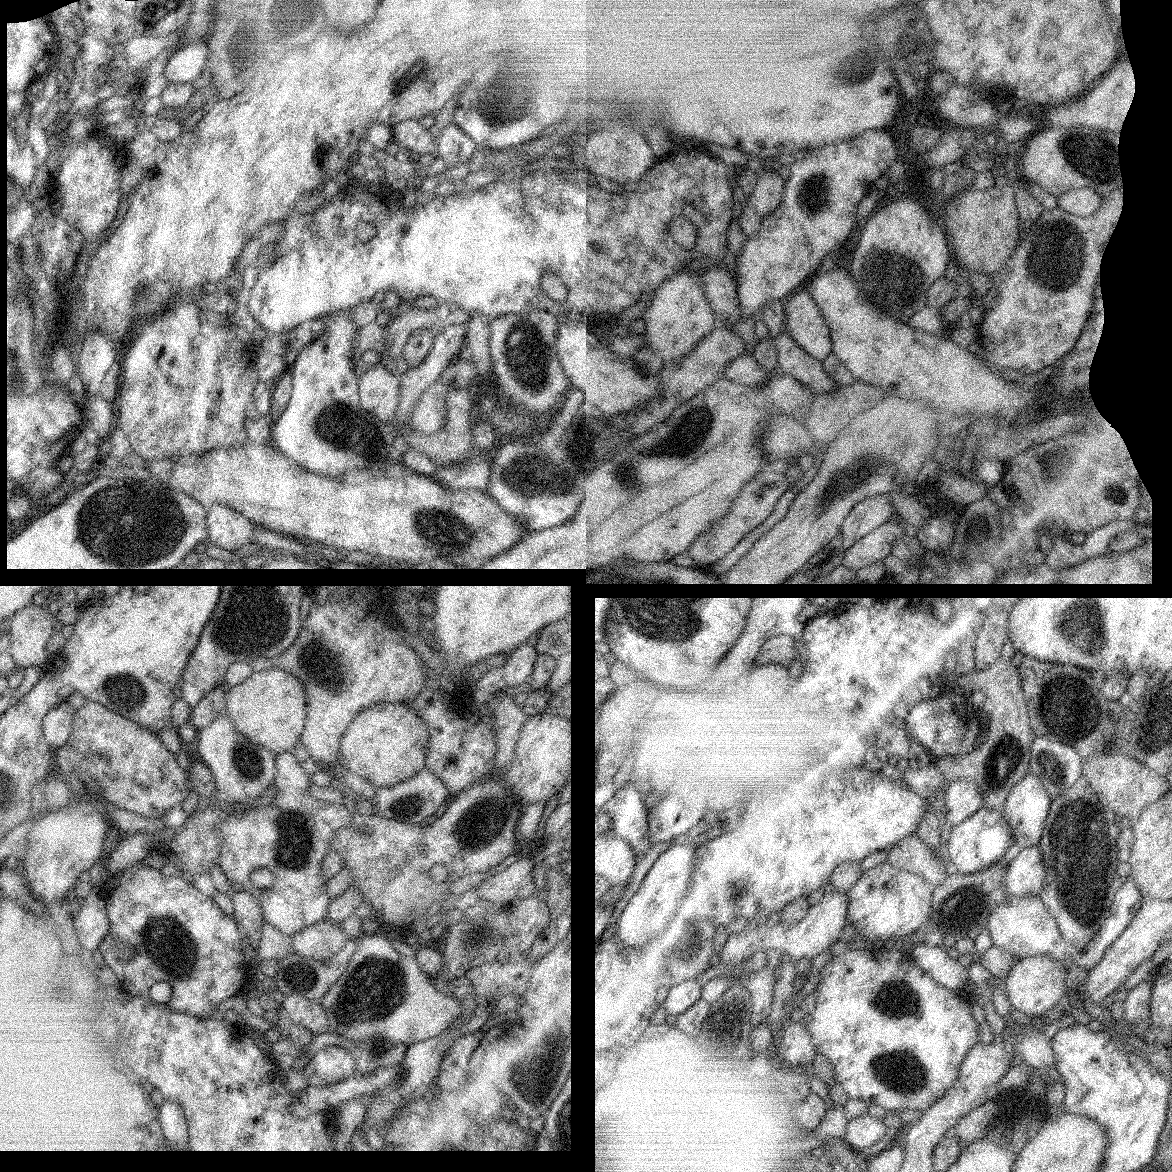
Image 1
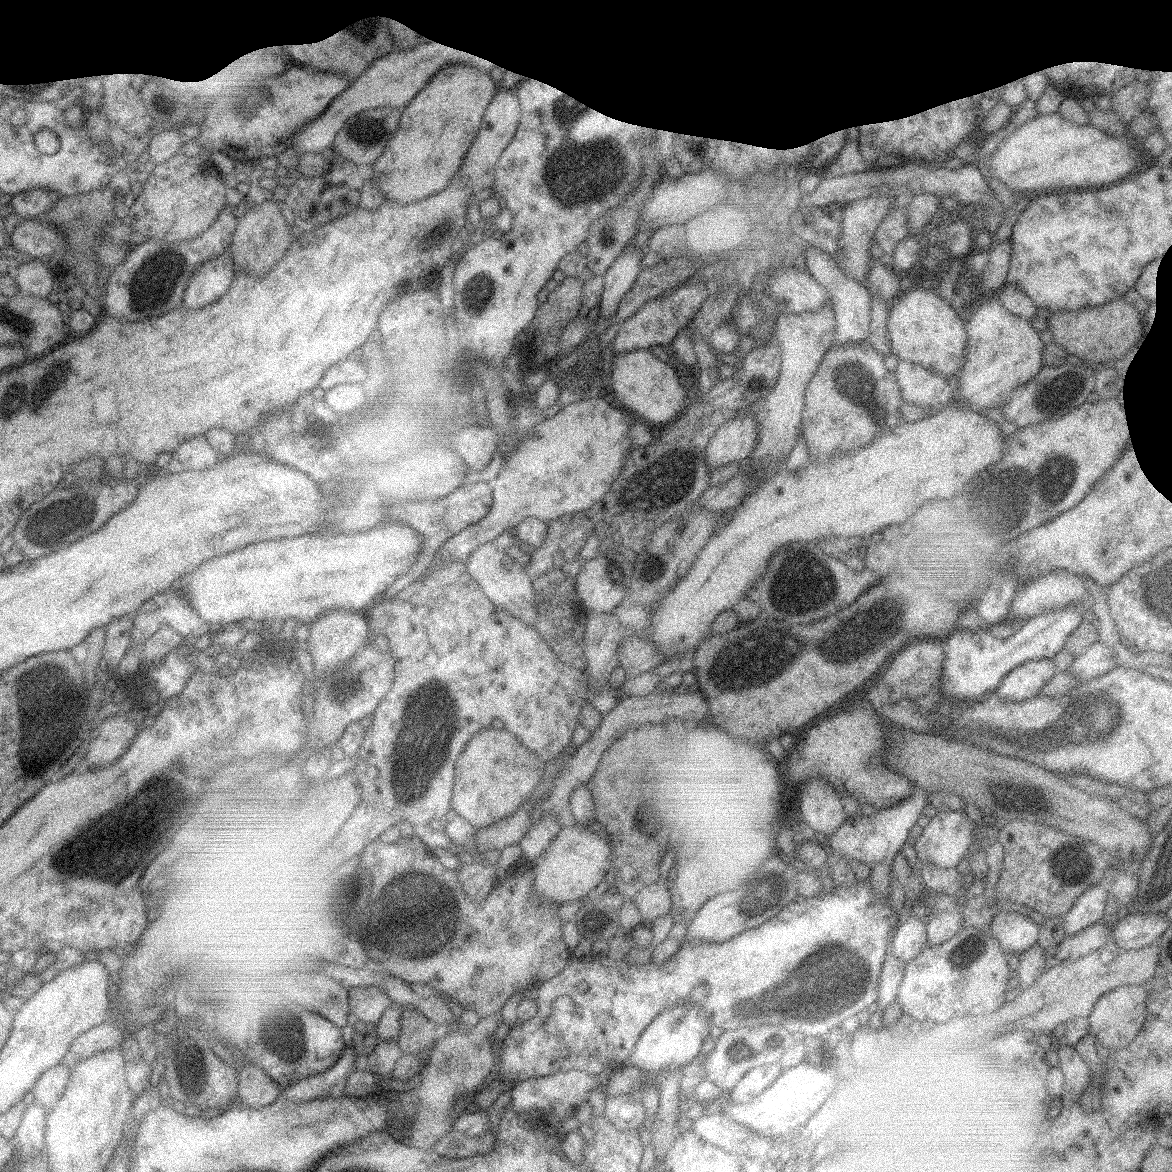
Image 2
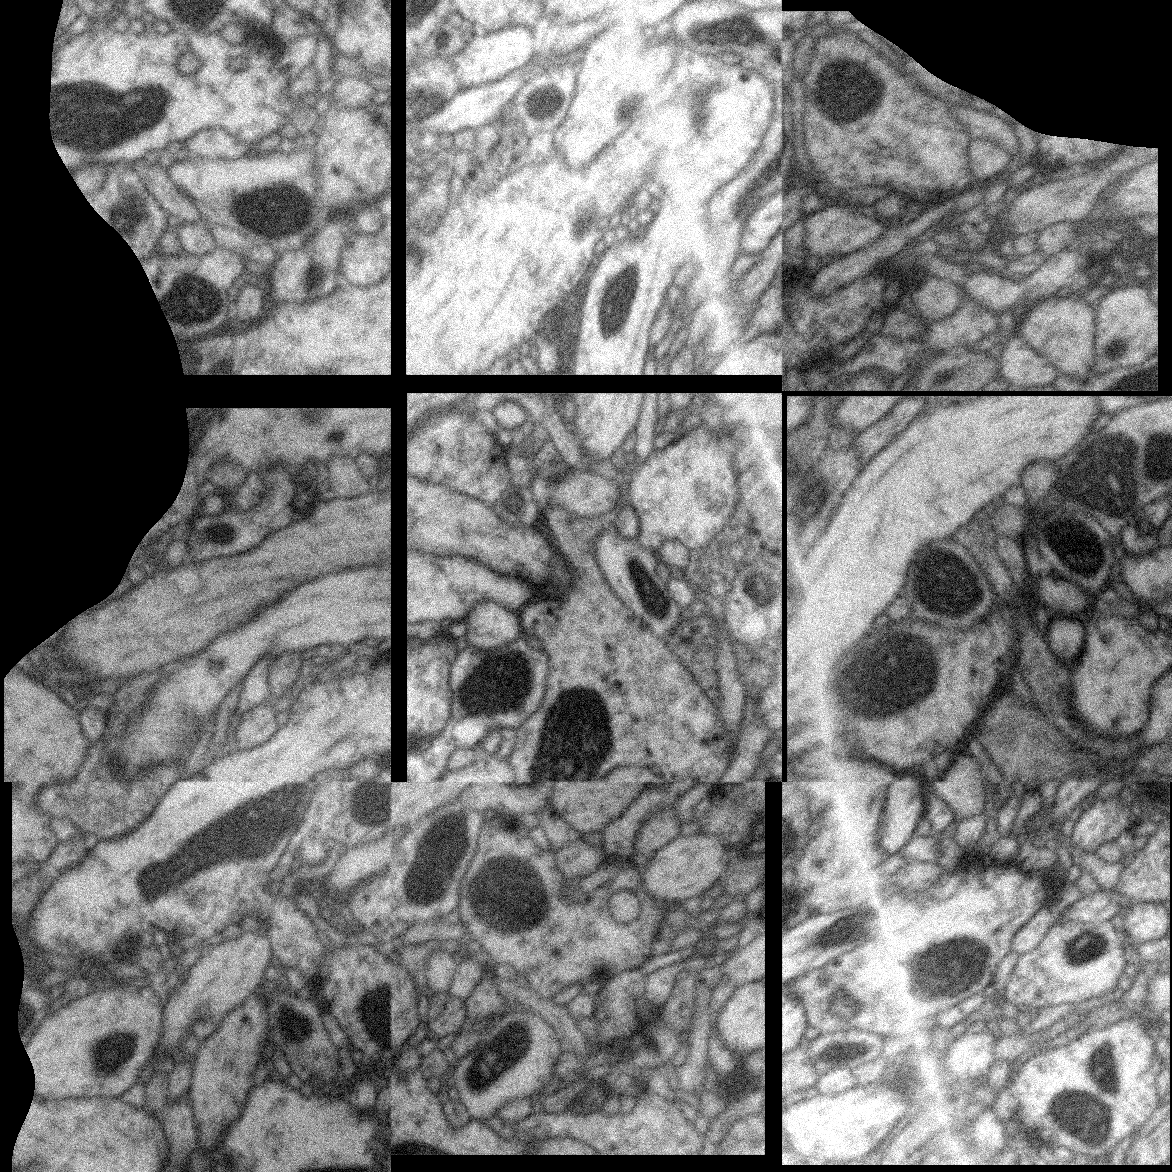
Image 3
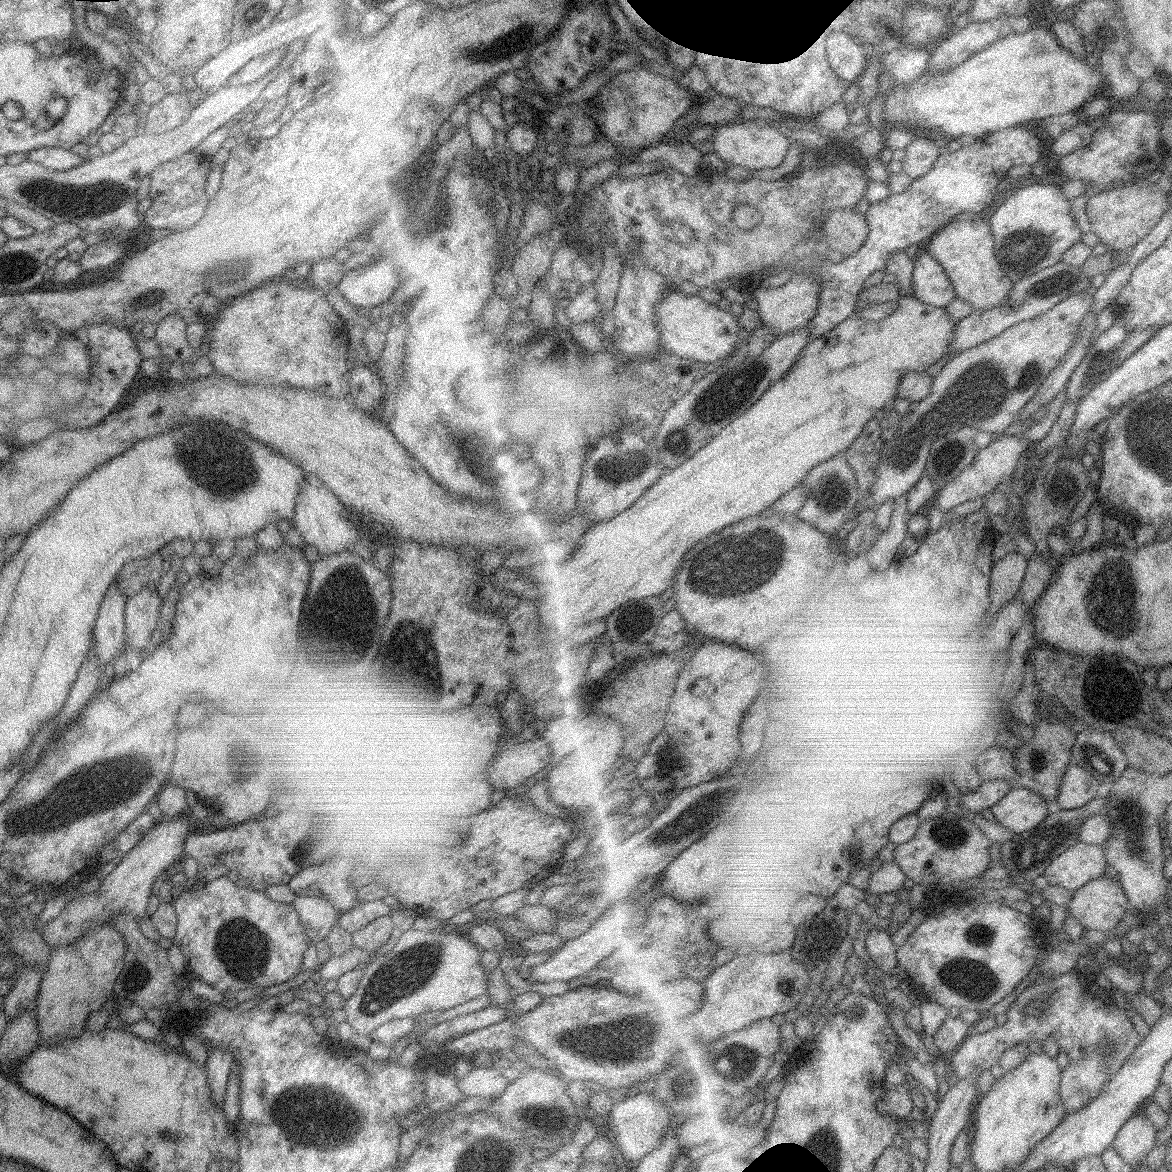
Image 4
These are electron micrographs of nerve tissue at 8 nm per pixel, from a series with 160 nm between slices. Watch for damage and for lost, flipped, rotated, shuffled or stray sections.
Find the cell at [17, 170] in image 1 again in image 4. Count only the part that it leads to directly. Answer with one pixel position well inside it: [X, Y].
[60, 159]

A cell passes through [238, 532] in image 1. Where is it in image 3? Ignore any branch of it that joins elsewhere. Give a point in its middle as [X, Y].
[489, 625]

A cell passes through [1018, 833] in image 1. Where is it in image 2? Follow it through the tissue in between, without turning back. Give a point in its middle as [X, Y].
[1089, 911]

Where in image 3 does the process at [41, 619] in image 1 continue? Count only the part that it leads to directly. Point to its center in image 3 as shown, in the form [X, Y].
[257, 728]

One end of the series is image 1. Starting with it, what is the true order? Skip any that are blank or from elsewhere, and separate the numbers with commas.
1, 4, 3, 2

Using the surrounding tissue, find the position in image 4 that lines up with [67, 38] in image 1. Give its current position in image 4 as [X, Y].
[144, 74]

